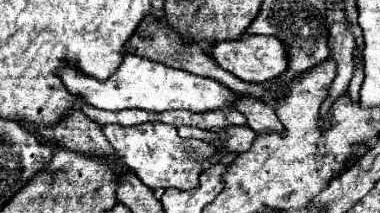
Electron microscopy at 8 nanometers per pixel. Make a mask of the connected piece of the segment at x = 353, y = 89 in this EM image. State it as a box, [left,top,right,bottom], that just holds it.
[348,56,364,102]

